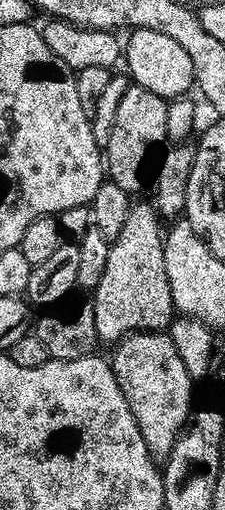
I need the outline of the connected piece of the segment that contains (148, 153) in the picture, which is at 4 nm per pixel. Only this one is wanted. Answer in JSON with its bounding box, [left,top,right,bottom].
[106,83,168,195]

